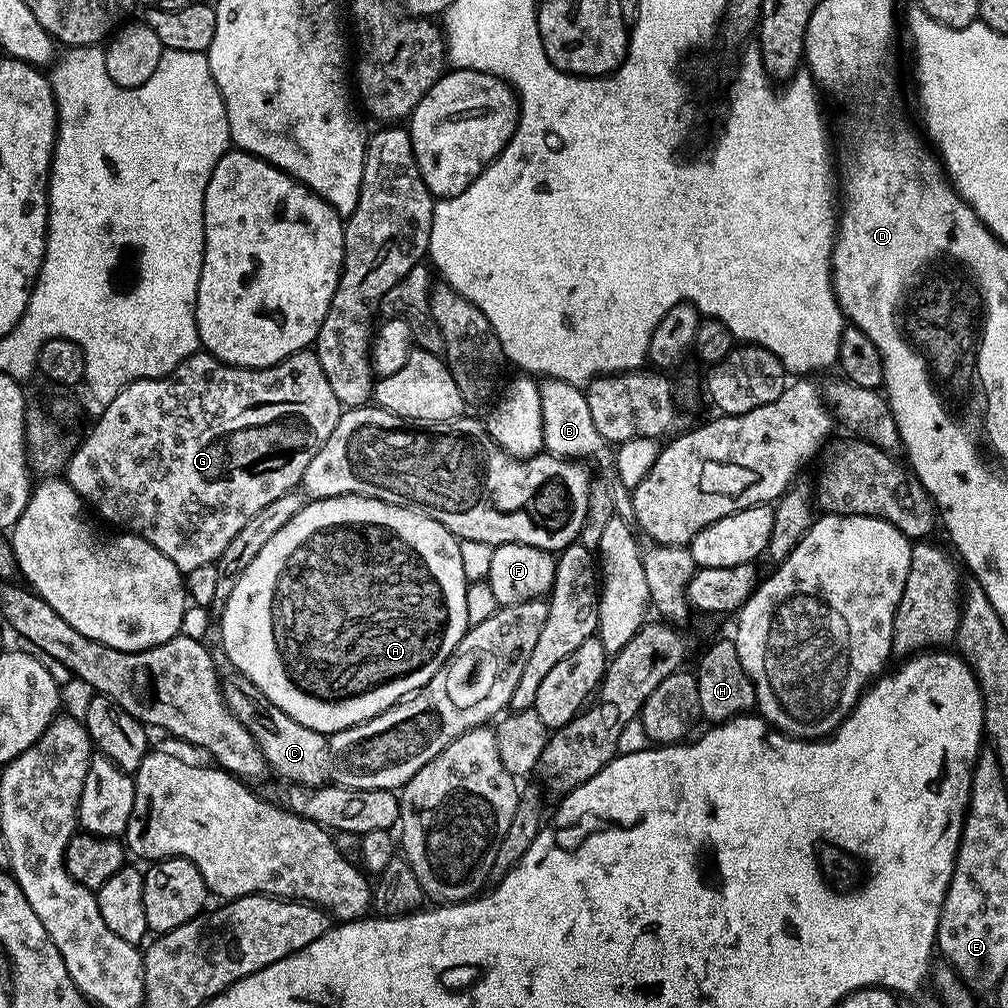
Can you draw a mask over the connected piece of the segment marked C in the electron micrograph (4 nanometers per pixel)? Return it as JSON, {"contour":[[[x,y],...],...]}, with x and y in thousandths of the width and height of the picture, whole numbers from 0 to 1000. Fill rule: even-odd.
{"contour":[[[230,669],[220,679],[222,696],[226,703],[244,720],[251,732],[256,736],[257,743],[265,752],[267,763],[292,780],[316,781],[327,768],[325,753],[324,729],[320,726],[308,724],[299,717],[292,716],[283,705],[272,700],[254,681],[243,671]]]}

